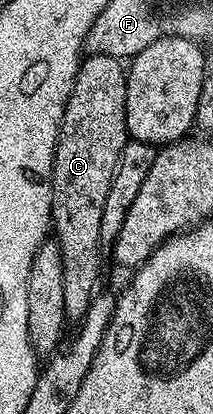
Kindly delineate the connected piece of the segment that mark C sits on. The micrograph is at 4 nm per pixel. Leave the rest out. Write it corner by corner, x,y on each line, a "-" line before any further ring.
86,54
77,68
77,76
61,118
53,158
51,231
63,257
63,309
66,320
69,321
80,321
87,313
93,296
99,291
97,282
101,279
103,205
107,202
107,189
111,189
111,177
115,173
119,153
123,153
125,144
130,140
129,130
125,127
126,74
127,67
122,60
110,55

